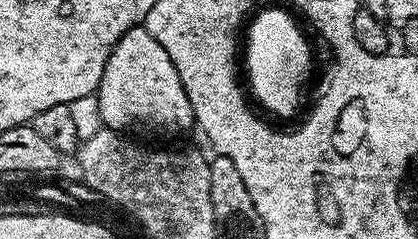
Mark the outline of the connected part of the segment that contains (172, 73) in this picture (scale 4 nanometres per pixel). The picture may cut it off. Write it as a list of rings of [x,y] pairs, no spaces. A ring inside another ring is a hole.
[[[145,25],[133,26],[116,44],[104,76],[96,91],[98,111],[103,127],[119,132],[159,130],[162,134],[178,134],[194,126],[194,109],[184,92],[180,72],[166,51],[166,43]]]

